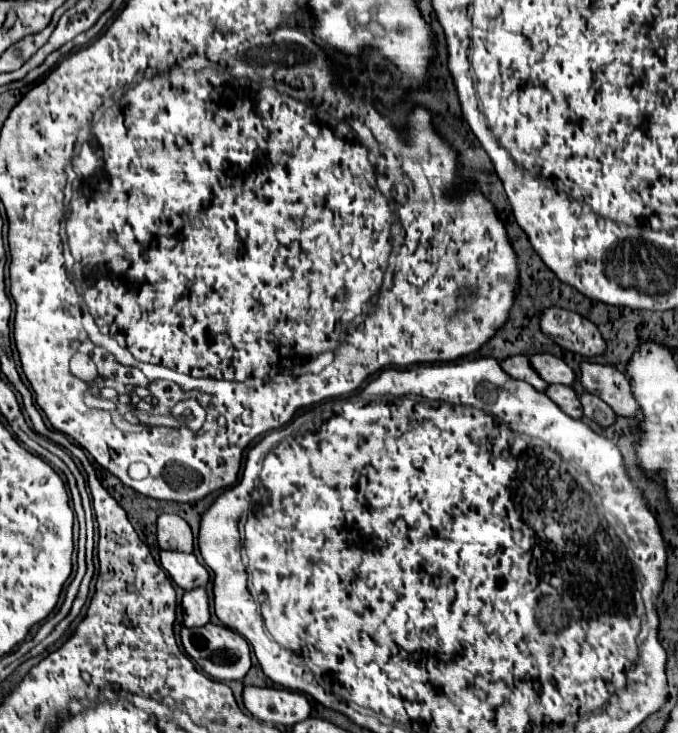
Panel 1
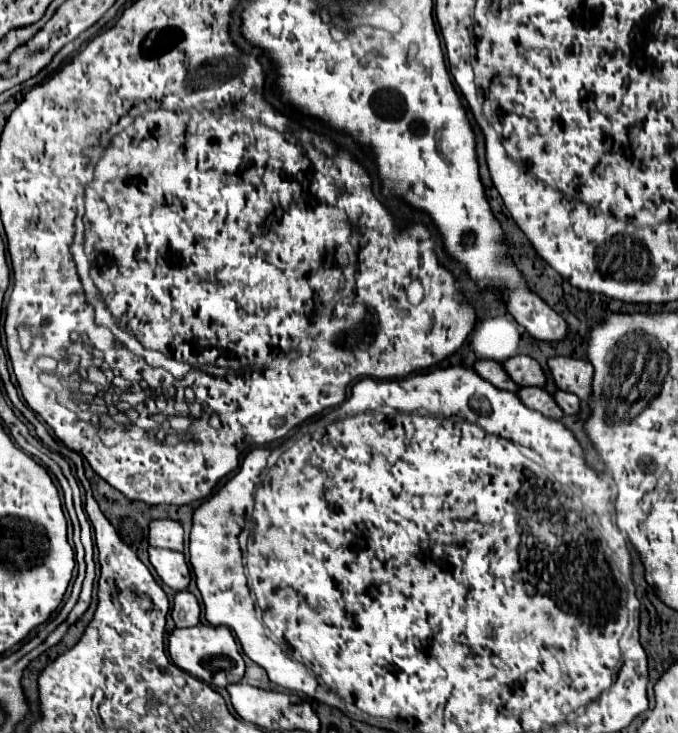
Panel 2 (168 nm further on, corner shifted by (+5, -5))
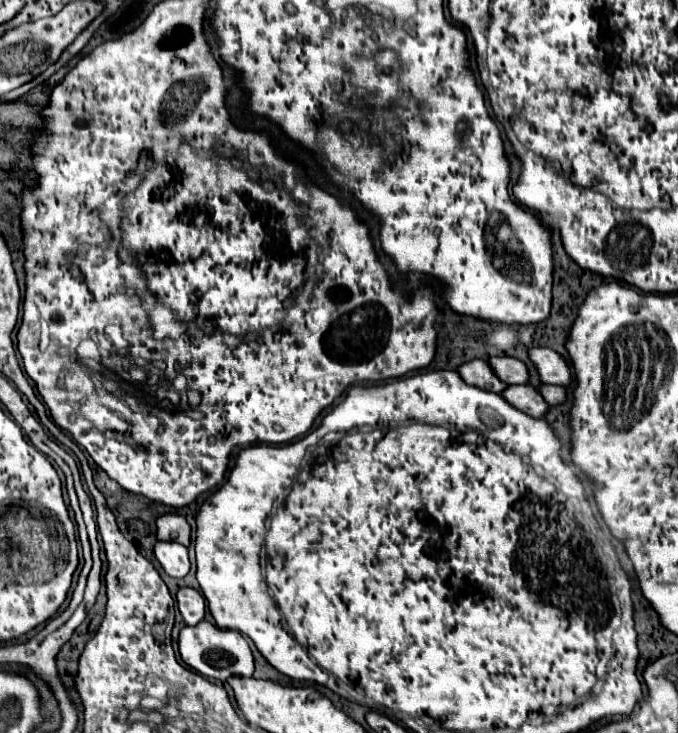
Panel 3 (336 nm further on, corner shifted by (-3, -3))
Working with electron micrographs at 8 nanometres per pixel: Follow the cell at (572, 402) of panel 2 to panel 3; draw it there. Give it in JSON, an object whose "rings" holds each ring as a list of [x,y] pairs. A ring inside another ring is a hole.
{"rings":[[[541,384],[537,392],[543,396],[543,400],[551,406],[561,404],[565,400],[565,388],[563,386],[553,386],[553,384]]]}

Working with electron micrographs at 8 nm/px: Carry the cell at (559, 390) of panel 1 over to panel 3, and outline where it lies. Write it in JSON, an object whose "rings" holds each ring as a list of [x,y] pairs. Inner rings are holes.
{"rings":[[[523,384],[523,386],[507,386],[501,394],[511,406],[515,406],[517,410],[533,416],[533,418],[541,418],[547,410],[549,410],[549,404],[545,404],[543,396],[539,396],[539,392],[529,386],[529,384]]]}

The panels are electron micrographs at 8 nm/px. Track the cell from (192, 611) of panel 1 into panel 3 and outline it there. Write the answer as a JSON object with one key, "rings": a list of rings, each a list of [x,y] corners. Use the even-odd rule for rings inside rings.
{"rings":[[[179,588],[177,606],[189,626],[195,626],[205,616],[205,598],[193,588]]]}

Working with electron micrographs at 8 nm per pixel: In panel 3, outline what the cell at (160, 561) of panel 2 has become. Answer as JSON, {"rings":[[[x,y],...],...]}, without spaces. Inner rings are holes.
{"rings":[[[157,542],[155,558],[163,566],[163,570],[173,578],[183,578],[189,572],[189,556],[187,548],[177,542]]]}

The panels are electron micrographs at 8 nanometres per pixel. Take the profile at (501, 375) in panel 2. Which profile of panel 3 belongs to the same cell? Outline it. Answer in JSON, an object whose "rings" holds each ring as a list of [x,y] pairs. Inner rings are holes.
{"rings":[[[471,360],[471,362],[465,362],[457,368],[459,376],[469,384],[469,386],[477,386],[481,390],[487,390],[487,392],[495,392],[495,394],[501,394],[503,388],[507,384],[503,384],[501,380],[495,380],[491,368],[487,368],[487,362],[485,360]]]}

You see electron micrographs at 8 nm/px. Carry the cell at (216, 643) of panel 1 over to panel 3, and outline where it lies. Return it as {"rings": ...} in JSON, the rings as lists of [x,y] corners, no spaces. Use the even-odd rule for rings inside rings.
{"rings":[[[207,620],[185,626],[179,632],[179,652],[181,660],[193,668],[195,672],[225,682],[229,676],[253,676],[253,654],[249,648],[249,642],[243,638],[241,632],[235,630],[221,630]]]}

